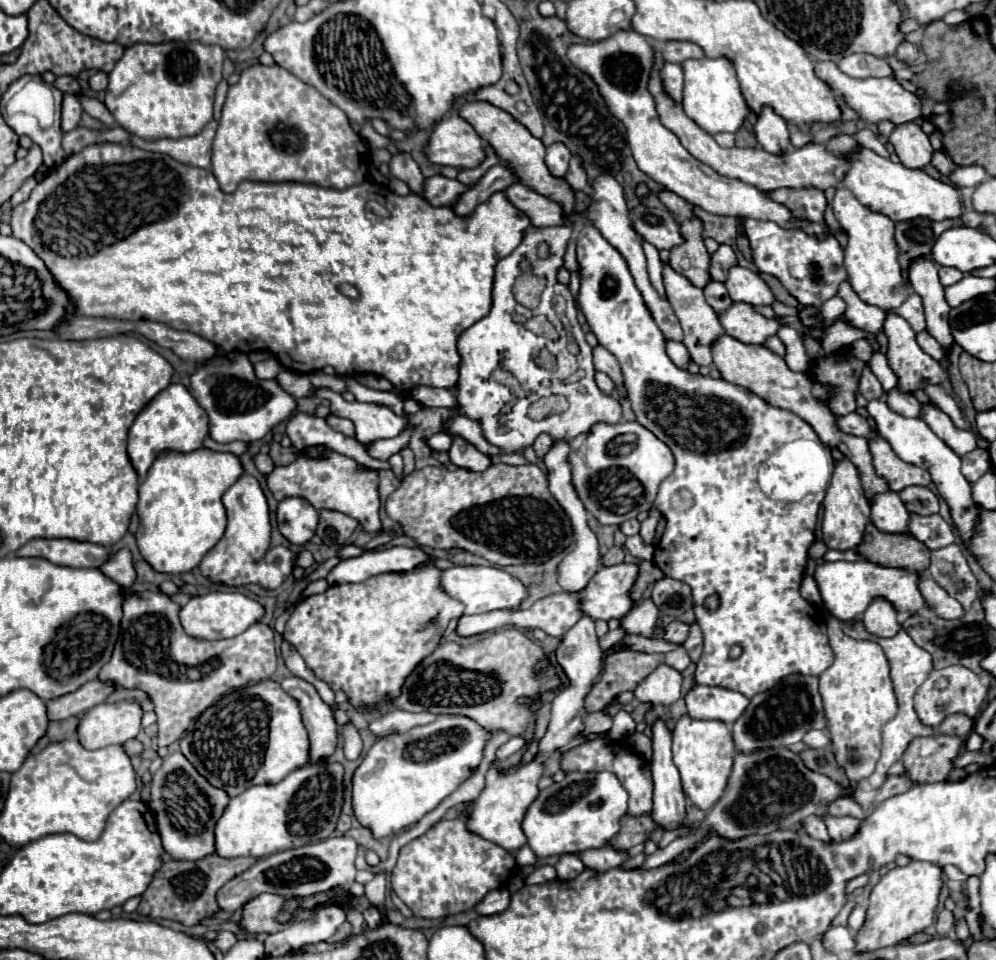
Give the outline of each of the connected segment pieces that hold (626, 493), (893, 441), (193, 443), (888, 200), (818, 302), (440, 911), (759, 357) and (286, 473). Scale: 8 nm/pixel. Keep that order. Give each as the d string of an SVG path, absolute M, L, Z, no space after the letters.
M637 421L615 425L595 423L589 433L573 437L569 443L569 465L573 487L585 509L601 525L621 525L653 507L661 481L671 475L675 459L671 449Z
M875 399L875 401L869 401L867 405L867 411L869 415L875 419L877 423L877 431L879 435L893 447L895 455L899 459L903 459L905 463L911 463L911 465L917 465L921 469L927 469L937 491L943 495L943 499L947 501L949 505L949 511L951 511L951 517L959 529L959 535L961 539L967 543L967 539L971 539L973 535L973 527L977 523L977 503L971 499L971 487L969 487L969 481L961 475L961 459L959 455L943 441L939 439L925 421L921 419L909 419L909 417L903 417L895 411L891 411L887 407L885 401L881 399Z
M171 383L167 389L157 393L145 409L135 417L131 429L129 429L129 443L127 443L127 453L131 457L133 467L137 473L143 477L153 459L161 451L195 451L203 445L203 439L207 437L207 415L203 407L195 401L195 397L181 385L181 383Z
M833 135L827 139L825 149L837 157L849 157L849 169L843 177L843 185L865 207L887 215L893 221L909 221L915 217L929 217L933 221L959 219L961 217L961 193L957 187L937 181L923 171L913 171L903 163L893 163L879 157L875 151L861 147L853 135Z
M745 219L745 235L753 251L753 263L759 273L769 273L781 281L781 285L805 307L819 309L827 299L835 297L841 281L847 279L843 267L843 249L839 241L829 235L829 239L813 239L801 227L779 227L773 221Z
M463 819L439 821L399 851L391 887L415 917L439 919L473 909L489 891L507 885L515 859L503 847L467 831Z
M721 335L719 339L713 341L711 355L713 355L713 365L719 369L719 373L721 373L721 377L725 381L729 381L733 385L747 387L749 391L753 391L765 403L769 403L773 407L793 411L795 415L799 415L803 421L807 421L815 429L815 433L819 435L819 439L825 445L841 449L841 453L859 469L861 481L863 481L863 487L865 487L869 499L873 497L873 493L887 489L887 481L877 477L875 471L873 471L867 439L865 437L855 437L855 435L845 435L845 433L841 433L837 429L835 415L831 413L831 409L827 405L823 405L823 403L813 399L813 395L811 395L811 377L809 375L791 371L787 367L785 359L775 355L773 351L769 351L765 345L747 345L747 343L741 343L737 339L729 337L729 335Z
M327 451L321 459L311 459L305 453L287 467L275 467L271 475L267 475L267 485L277 501L285 497L303 497L315 509L333 509L341 511L361 523L367 533L379 533L381 519L379 519L379 475L377 471L365 471L357 461L345 457L335 451Z

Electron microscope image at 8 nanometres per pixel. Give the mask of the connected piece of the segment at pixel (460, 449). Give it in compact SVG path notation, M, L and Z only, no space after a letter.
M455 435L453 443L451 443L449 457L451 457L451 463L455 463L457 467L471 469L471 471L485 471L491 465L489 455L481 453L475 445L471 445L469 441L465 441L459 435Z

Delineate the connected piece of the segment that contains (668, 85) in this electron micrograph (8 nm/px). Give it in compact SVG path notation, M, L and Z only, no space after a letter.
M663 63L663 67L659 69L659 75L661 75L661 83L665 87L665 93L675 103L681 103L681 93L683 93L683 69L681 69L681 65Z

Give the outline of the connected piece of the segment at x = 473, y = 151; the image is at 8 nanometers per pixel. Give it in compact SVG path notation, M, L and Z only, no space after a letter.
M453 111L433 127L423 153L431 163L469 169L485 159L481 143L475 129Z

